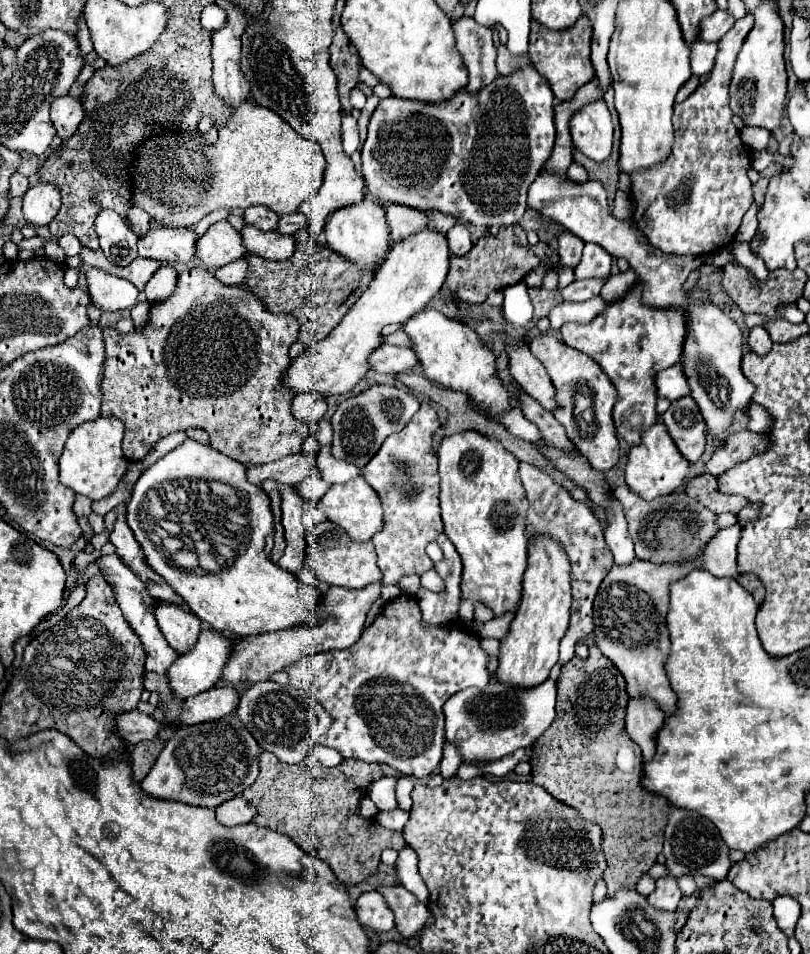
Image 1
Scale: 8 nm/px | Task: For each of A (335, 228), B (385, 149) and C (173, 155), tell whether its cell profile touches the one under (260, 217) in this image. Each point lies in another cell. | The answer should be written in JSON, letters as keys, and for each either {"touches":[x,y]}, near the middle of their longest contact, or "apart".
{"A":"apart","B":"apart","C":{"touches":[266,207]}}

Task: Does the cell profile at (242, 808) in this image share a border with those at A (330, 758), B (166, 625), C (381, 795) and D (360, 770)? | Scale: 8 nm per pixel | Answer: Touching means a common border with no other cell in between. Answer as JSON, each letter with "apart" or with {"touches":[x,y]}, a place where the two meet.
{"A":"apart","B":"apart","C":"apart","D":{"touches":[252,805]}}

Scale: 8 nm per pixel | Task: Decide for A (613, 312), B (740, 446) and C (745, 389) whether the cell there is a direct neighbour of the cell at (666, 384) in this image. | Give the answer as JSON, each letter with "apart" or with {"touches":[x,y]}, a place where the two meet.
{"A":{"touches":[656,376]},"B":"apart","C":{"touches":[686,377]}}

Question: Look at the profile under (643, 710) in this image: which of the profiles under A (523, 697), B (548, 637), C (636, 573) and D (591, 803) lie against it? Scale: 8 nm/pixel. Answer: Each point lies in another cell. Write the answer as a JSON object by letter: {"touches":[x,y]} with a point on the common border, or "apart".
{"A":"apart","B":"apart","C":{"touches":[652,701]},"D":{"touches":[628,733]}}

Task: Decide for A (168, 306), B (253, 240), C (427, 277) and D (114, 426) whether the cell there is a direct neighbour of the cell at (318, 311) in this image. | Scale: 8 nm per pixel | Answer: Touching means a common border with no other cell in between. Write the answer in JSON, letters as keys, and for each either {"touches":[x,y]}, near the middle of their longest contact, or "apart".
{"A":{"touches":[295,316]},"B":{"touches":[276,260]},"C":{"touches":[347,309]},"D":"apart"}

